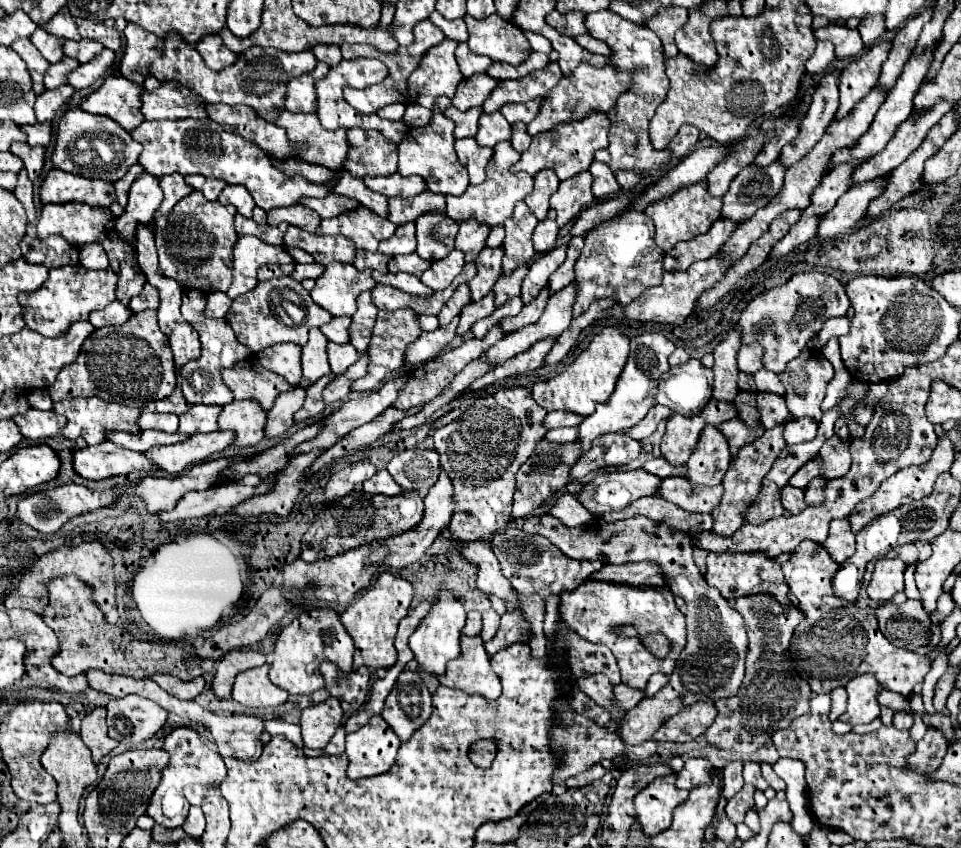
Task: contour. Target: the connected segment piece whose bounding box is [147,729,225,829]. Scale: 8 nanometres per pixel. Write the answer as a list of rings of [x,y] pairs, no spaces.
[[[177,729],[171,731],[169,737],[165,737],[163,749],[171,755],[169,767],[163,769],[163,777],[159,787],[155,789],[149,807],[147,807],[147,815],[151,819],[155,819],[155,823],[163,825],[165,829],[175,829],[181,827],[185,823],[185,797],[183,797],[183,787],[185,785],[219,785],[225,779],[225,763],[223,759],[211,751],[209,747],[205,747],[205,743],[199,739],[199,735],[191,729]]]

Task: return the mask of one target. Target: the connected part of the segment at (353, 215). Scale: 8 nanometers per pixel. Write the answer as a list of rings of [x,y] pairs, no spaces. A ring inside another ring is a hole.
[[[357,207],[353,211],[341,213],[341,217],[321,221],[321,225],[317,227],[317,235],[343,235],[351,239],[357,249],[377,251],[379,241],[389,239],[395,229],[397,225],[393,225],[391,221],[377,217],[365,207]]]

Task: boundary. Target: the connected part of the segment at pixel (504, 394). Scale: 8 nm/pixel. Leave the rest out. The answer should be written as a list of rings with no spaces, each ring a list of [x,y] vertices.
[[[511,387],[477,399],[461,417],[433,433],[441,467],[455,487],[453,501],[457,511],[449,523],[449,531],[455,537],[463,541],[489,539],[489,535],[513,521],[509,513],[515,493],[515,475],[533,453],[537,439],[547,433],[543,427],[545,413],[547,411],[535,403],[527,387]]]

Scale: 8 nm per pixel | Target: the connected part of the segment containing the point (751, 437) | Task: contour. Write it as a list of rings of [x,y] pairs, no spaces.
[[[733,417],[733,421],[725,421],[725,425],[717,425],[717,429],[725,435],[727,443],[729,443],[729,451],[731,451],[731,459],[737,457],[737,451],[743,447],[743,445],[749,445],[753,443],[757,437],[761,437],[761,433],[765,433],[763,425],[759,425],[757,429],[749,429],[741,417]]]

